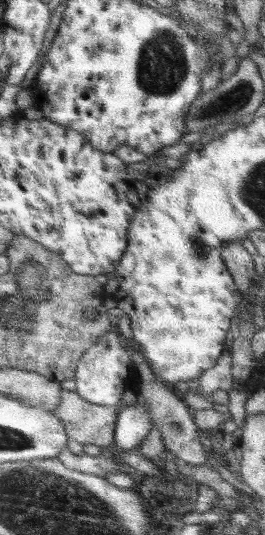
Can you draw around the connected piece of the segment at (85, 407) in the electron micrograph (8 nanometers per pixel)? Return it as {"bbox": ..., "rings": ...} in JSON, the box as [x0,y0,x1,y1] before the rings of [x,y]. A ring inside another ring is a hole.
{"bbox":[51,389,120,445],"rings":[[[63,389],[61,403],[51,410],[64,422],[67,439],[81,444],[113,445],[114,423],[119,416],[120,403],[114,406],[85,401],[76,391]]]}

